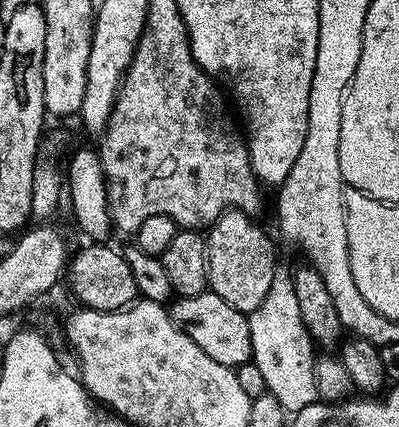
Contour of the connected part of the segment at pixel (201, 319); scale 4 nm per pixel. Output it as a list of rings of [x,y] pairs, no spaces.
[[[206,290],[197,296],[181,296],[173,299],[167,309],[174,326],[182,330],[182,334],[186,334],[186,338],[190,338],[194,346],[206,350],[206,354],[210,354],[214,362],[222,362],[222,366],[235,370],[253,359],[249,317],[234,310],[230,302],[222,302],[218,294]]]

